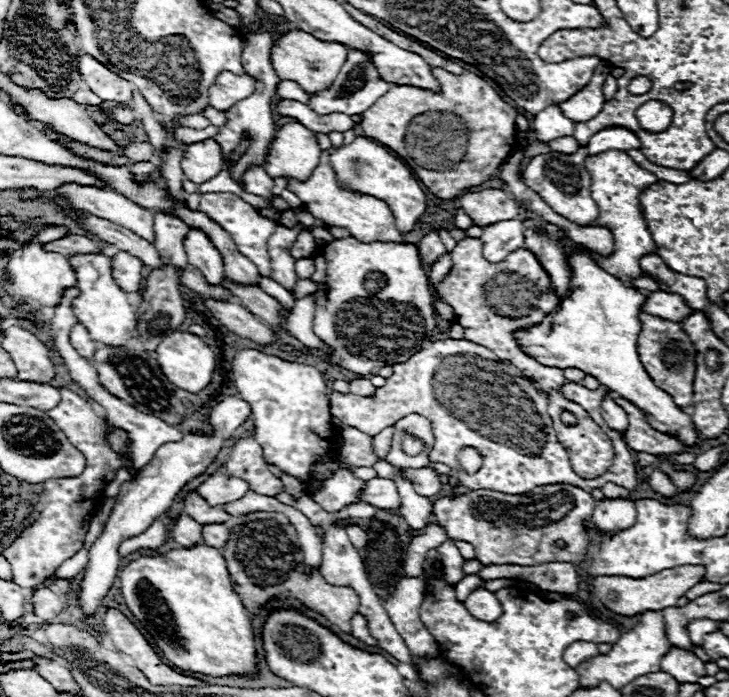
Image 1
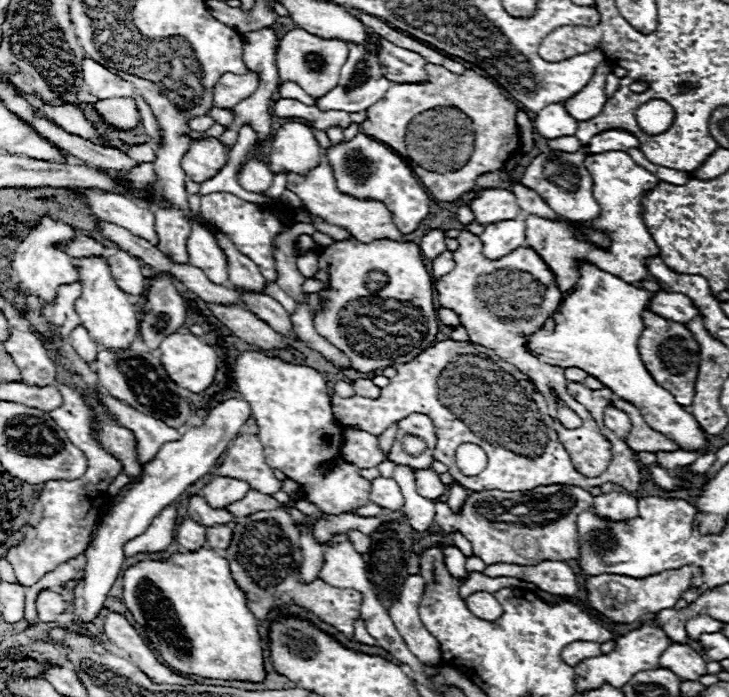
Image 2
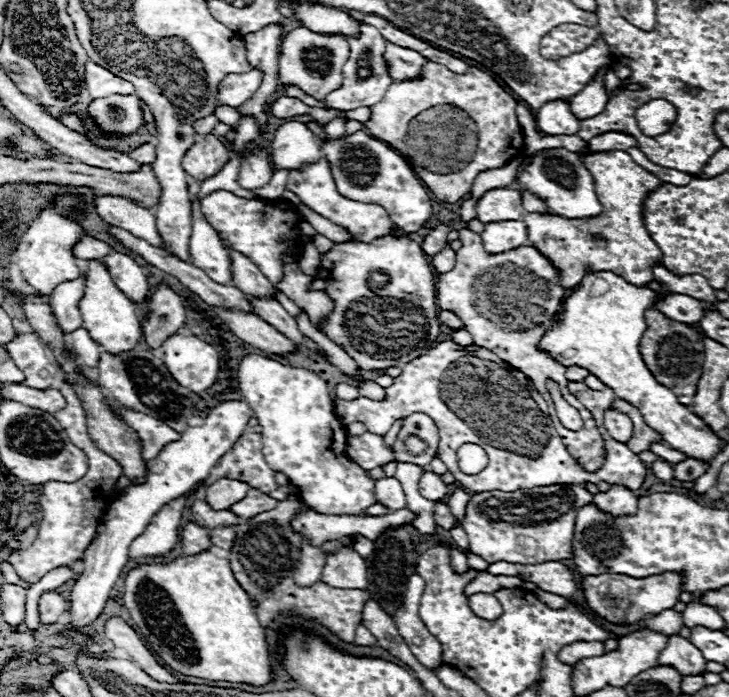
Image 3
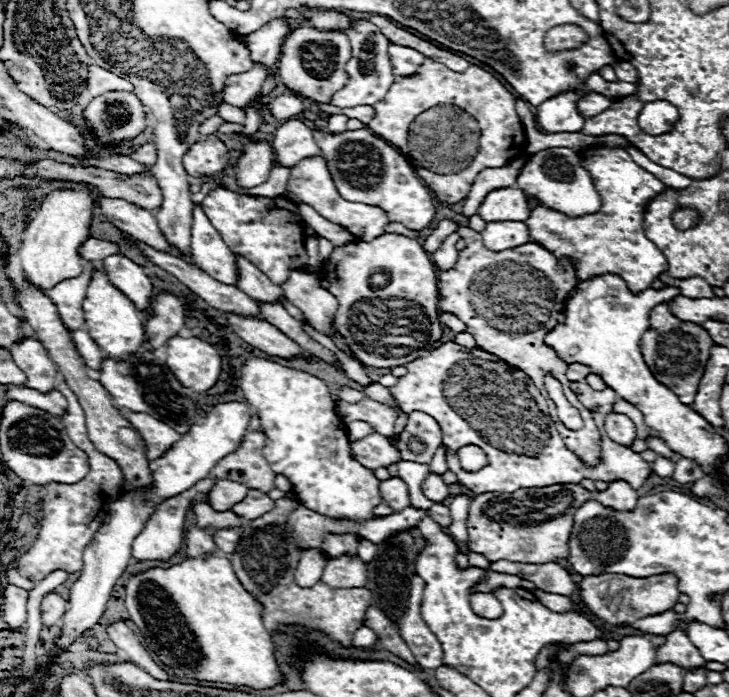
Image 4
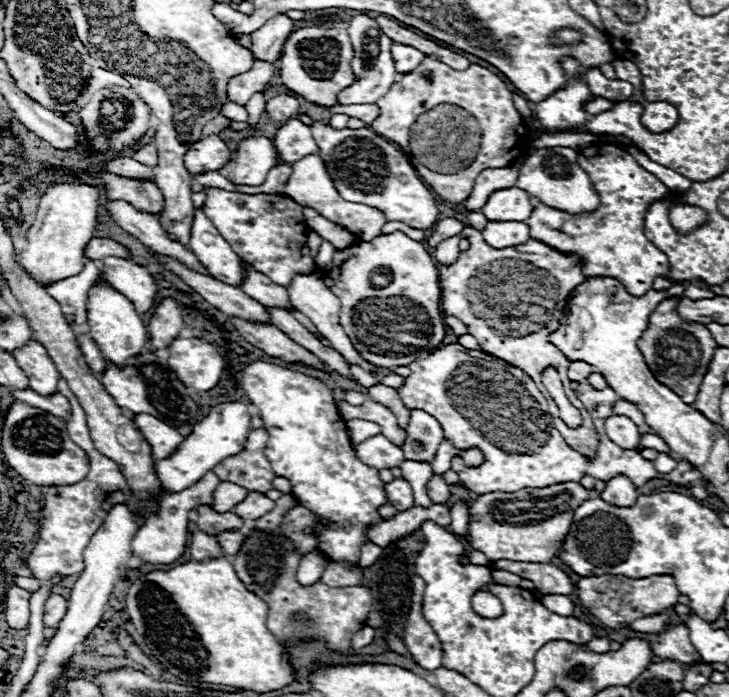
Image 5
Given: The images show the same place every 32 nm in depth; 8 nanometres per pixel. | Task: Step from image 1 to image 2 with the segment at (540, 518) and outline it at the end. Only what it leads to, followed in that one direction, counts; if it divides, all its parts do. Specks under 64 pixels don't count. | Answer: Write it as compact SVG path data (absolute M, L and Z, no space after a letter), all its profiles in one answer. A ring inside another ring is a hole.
M552 484L530 492L474 492L464 502L464 512L454 514L448 502L436 502L434 522L446 532L460 530L472 544L472 552L486 564L536 565L546 560L578 558L576 520L582 510L592 508L594 496L578 486Z

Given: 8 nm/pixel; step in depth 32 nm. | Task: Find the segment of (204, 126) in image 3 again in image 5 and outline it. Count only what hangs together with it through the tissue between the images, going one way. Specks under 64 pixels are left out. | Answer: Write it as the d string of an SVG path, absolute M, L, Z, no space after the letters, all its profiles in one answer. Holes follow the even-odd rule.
M218 114L216 118L213 118L212 120L210 120L210 122L208 122L208 124L206 124L206 126L204 126L202 133L205 136L219 134L233 122L234 121L222 116L221 114Z

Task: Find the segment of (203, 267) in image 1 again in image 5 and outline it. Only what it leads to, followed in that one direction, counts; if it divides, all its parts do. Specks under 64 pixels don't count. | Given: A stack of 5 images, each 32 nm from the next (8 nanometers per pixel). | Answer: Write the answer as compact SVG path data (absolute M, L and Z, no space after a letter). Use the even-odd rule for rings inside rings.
M195 209L190 234L190 248L198 256L202 264L206 264L208 272L222 280L224 284L240 286L244 280L244 266L238 254L226 244L214 224L204 216L202 209Z

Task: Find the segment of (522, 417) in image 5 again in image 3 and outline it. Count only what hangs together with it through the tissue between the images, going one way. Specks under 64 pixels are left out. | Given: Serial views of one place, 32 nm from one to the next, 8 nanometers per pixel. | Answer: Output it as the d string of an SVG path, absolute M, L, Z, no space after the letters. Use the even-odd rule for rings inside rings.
M452 340L440 342L436 348L430 348L424 356L408 362L402 368L402 374L394 380L394 384L386 388L386 400L380 402L358 398L346 402L336 398L334 412L342 424L348 426L352 422L362 422L368 432L374 434L386 434L394 420L404 418L410 412L426 412L430 418L434 418L440 430L440 458L456 476L456 482L472 492L516 492L534 486L584 482L624 484L630 490L638 490L648 472L646 464L642 464L640 456L630 452L626 444L610 440L604 428L606 408L612 408L616 394L610 388L592 390L584 382L568 384L568 388L590 410L606 442L604 466L592 474L584 472L562 444L546 412L546 400L534 388L534 384L522 372L502 362L496 354L478 346L460 346ZM468 442L482 446L488 454L488 466L478 474L464 474L458 468L456 450ZM684 460L680 464L676 464L676 474L674 478L680 482L694 482L696 478L700 478L706 472L706 464L698 462L698 460Z

